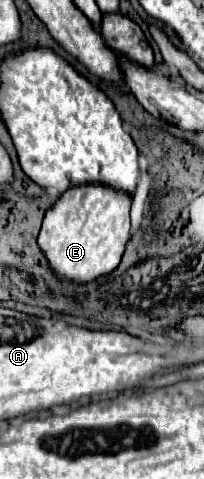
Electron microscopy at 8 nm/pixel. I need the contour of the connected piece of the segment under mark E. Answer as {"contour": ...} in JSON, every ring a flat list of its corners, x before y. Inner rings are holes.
{"contour":[[81,185,73,187,67,193,59,197,59,201,45,213,43,227,39,233,39,249,45,255,51,273,59,279,59,283,71,283,71,285,87,285,95,279,111,273,117,269,121,255,125,251,125,241,129,239,129,207,131,199,125,193,117,193,113,189,107,189,103,185]]}

